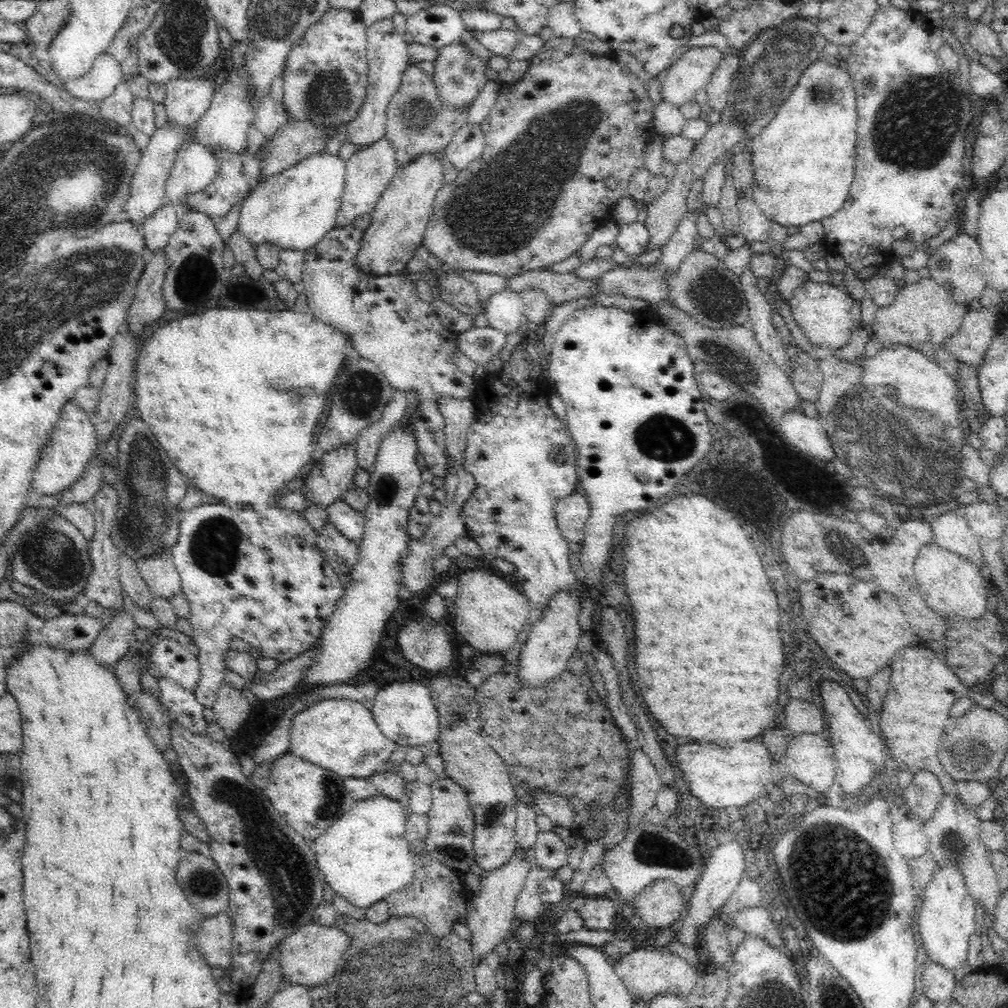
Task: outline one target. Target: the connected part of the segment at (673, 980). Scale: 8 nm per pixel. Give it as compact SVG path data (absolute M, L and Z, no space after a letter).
M652 947L649 950L634 949L629 954L622 955L620 960L612 960L613 970L626 986L628 993L632 995L632 1000L643 1000L645 1004L657 995L662 993L670 993L685 997L694 991L698 983L699 970L697 966L692 966L690 962L686 962L684 958L680 958L674 952L666 948Z

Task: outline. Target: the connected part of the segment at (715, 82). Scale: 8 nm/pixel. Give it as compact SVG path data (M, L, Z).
M740 55L724 56L723 60L718 63L710 80L708 80L705 91L707 103L712 110L721 113L726 108L729 90L732 86L735 72L739 69L741 60Z

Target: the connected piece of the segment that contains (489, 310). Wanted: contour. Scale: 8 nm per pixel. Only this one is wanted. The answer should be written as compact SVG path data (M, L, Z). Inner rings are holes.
M510 289L493 294L484 309L489 325L506 334L518 332L517 328L525 320L525 307L520 293L512 292Z

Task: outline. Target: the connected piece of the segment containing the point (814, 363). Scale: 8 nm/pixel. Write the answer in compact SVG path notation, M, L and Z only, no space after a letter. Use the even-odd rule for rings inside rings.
M800 352L792 364L791 383L800 398L814 403L823 383L823 373L819 369L818 361Z

